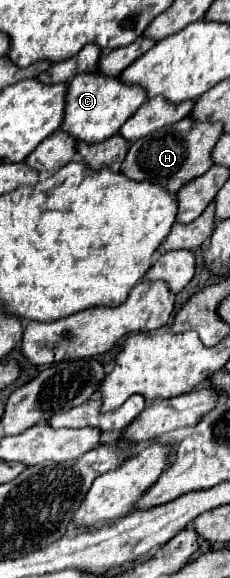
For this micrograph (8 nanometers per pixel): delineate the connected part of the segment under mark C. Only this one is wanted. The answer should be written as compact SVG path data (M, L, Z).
M97 72L77 74L67 86L65 96L65 116L61 124L61 132L67 132L77 142L99 144L123 126L123 122L135 114L135 110L145 102L145 90L141 86L125 86L117 78L105 78Z

